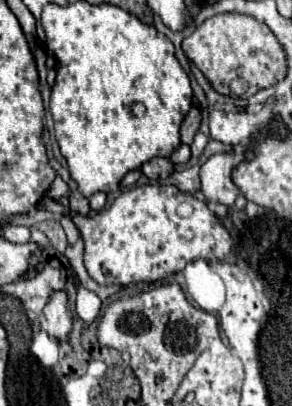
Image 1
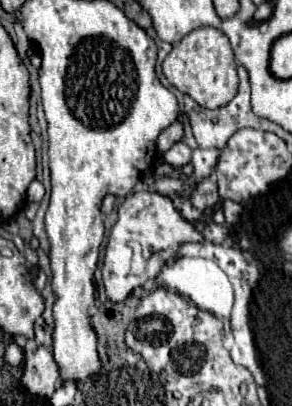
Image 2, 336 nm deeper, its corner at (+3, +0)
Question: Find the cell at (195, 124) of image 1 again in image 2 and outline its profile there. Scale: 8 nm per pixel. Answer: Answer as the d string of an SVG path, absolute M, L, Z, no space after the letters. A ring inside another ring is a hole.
M173 122L169 128L165 128L159 138L157 138L157 150L165 152L169 150L175 142L179 142L183 138L183 124L181 122Z

